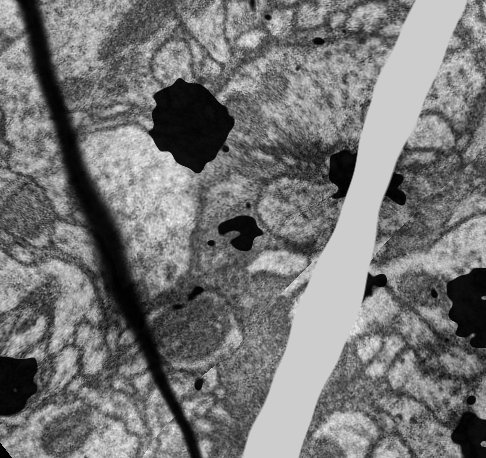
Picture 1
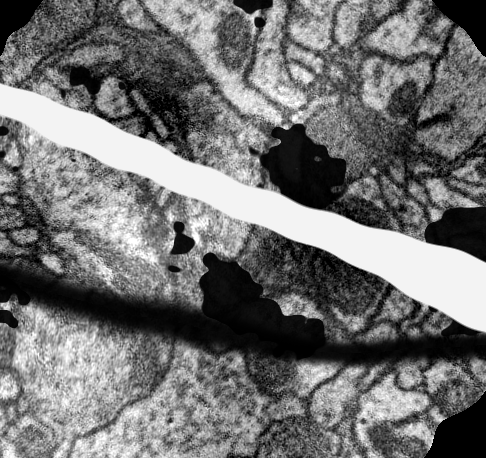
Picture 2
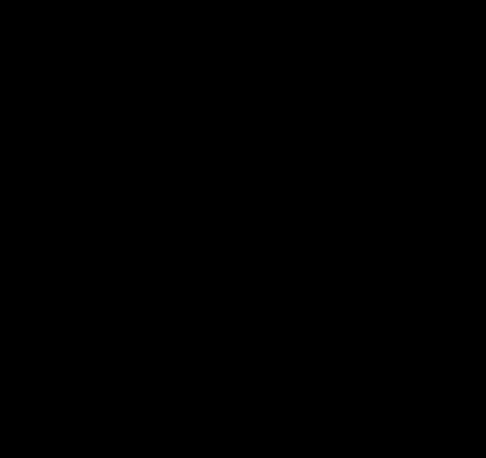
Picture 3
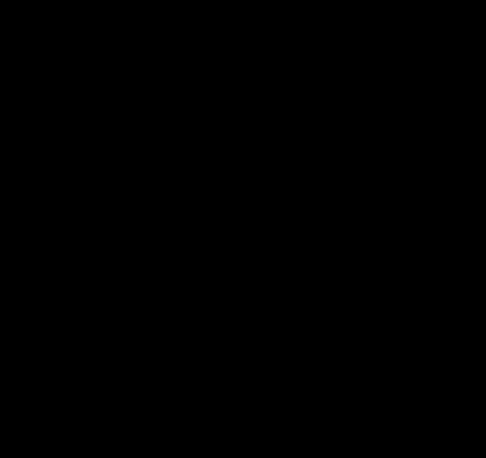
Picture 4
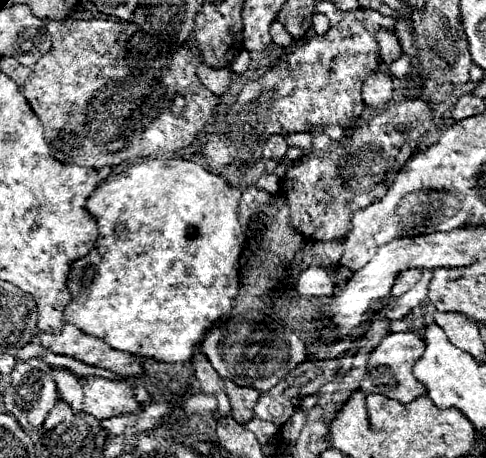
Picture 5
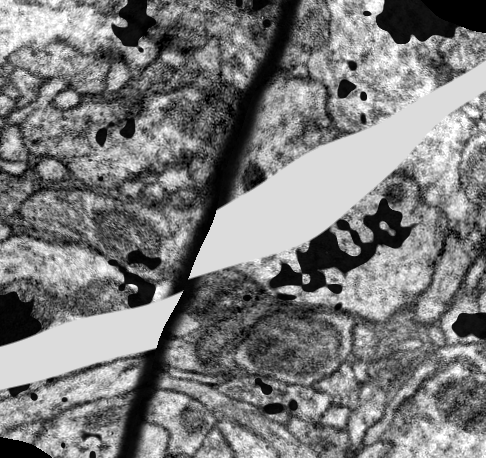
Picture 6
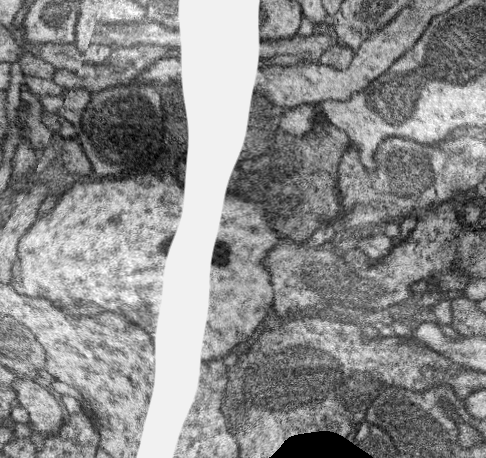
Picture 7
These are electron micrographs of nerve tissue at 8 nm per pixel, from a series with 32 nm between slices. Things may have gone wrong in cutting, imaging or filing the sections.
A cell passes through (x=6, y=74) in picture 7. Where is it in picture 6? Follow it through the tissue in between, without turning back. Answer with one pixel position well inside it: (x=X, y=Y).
(x=373, y=452)

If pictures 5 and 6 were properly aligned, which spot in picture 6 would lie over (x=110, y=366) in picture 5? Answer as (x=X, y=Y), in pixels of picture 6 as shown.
(x=442, y=300)

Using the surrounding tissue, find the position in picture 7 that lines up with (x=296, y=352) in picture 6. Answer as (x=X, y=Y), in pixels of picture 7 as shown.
(x=120, y=121)

